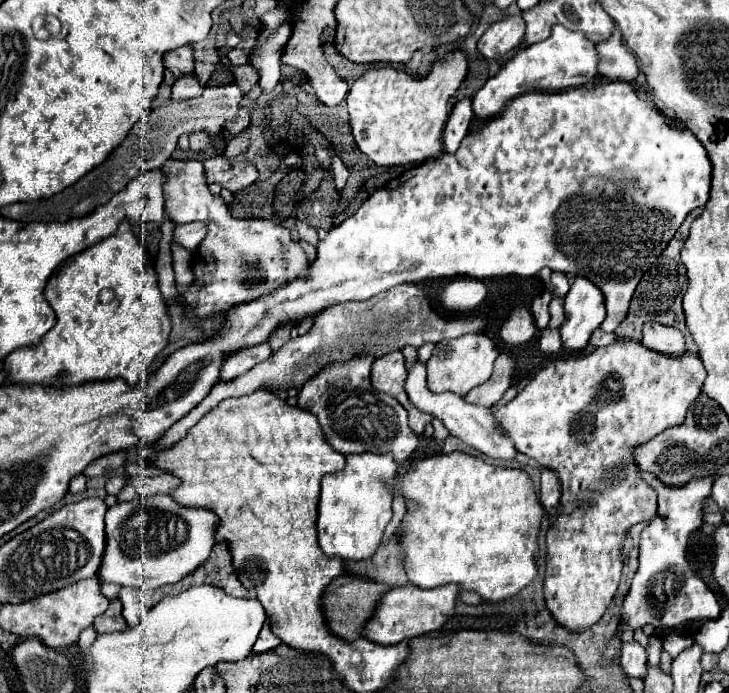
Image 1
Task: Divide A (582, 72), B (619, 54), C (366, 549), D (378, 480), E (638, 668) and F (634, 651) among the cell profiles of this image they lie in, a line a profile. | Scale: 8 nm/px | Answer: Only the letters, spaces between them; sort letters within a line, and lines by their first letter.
A
B
C D
E F

